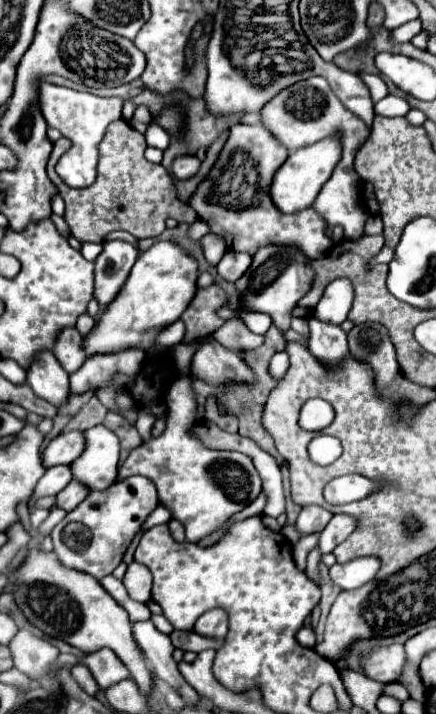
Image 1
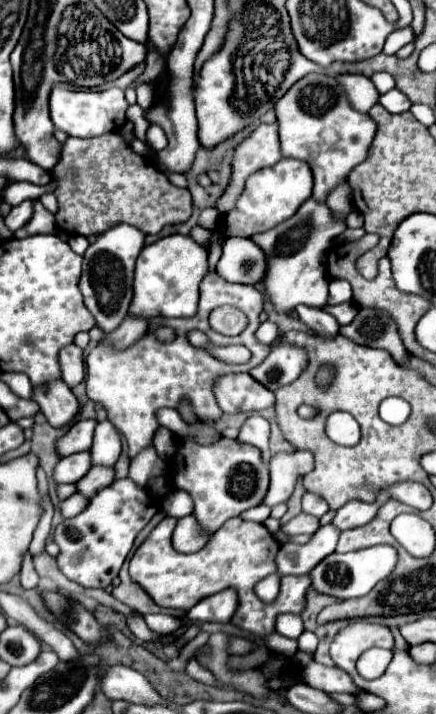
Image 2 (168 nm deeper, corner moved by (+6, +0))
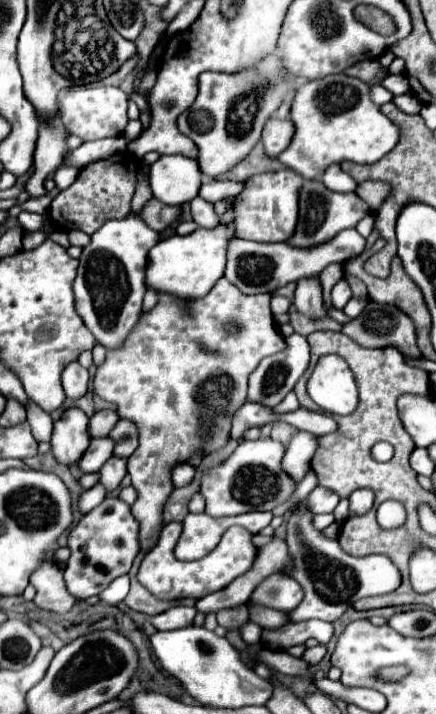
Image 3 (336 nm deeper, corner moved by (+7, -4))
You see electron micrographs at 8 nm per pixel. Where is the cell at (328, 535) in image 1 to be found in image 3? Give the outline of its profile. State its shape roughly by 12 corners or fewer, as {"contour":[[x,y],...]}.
{"contour":[[370,488],[350,494],[350,516],[366,514],[374,504]]}

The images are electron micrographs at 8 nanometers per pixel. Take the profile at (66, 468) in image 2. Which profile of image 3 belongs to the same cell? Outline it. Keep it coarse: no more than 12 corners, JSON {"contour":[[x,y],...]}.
{"contour":[[92,438],[78,462],[84,474],[98,472],[114,456],[116,442]]}

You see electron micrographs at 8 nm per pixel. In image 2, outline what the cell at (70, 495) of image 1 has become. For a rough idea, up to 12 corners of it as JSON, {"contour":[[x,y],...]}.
{"contour":[[91,468],[75,486],[91,500],[115,478],[113,468]]}

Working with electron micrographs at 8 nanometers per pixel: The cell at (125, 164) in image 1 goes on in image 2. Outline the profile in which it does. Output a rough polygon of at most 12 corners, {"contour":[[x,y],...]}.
{"contour":[[119,132],[67,138],[51,178],[69,234],[187,222],[173,186]]}

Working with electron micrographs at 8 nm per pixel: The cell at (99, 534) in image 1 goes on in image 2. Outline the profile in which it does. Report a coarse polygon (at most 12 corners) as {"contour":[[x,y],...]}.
{"contour":[[115,480],[53,540],[59,570],[107,588],[157,500]]}

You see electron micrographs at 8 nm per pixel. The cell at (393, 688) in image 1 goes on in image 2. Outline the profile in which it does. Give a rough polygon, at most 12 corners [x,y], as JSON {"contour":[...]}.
{"contour":[[311,662],[305,684],[329,693],[361,689],[341,668]]}

